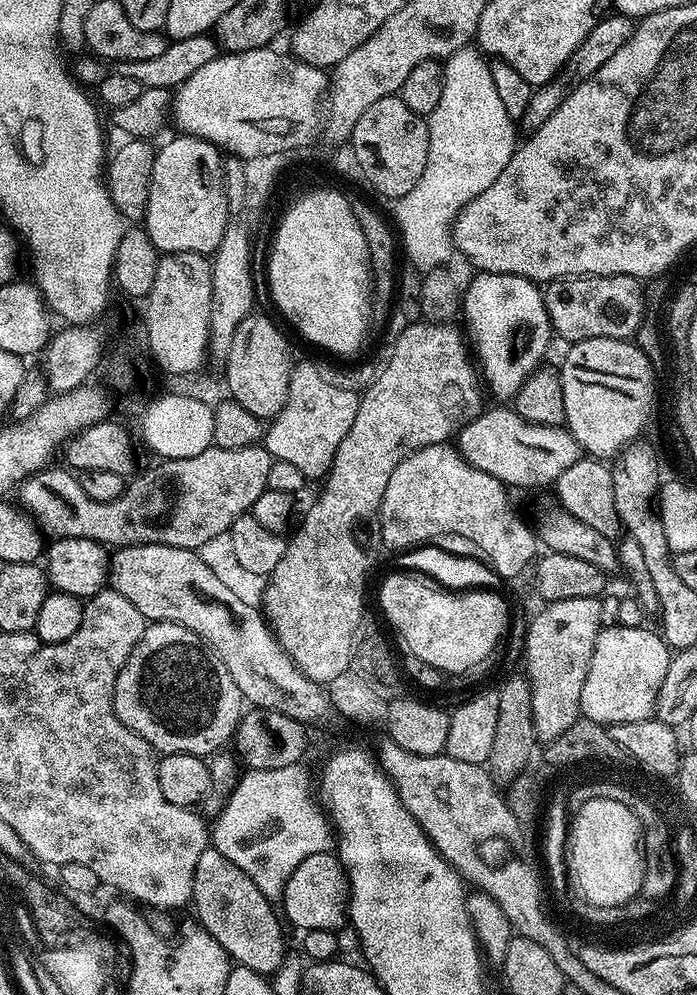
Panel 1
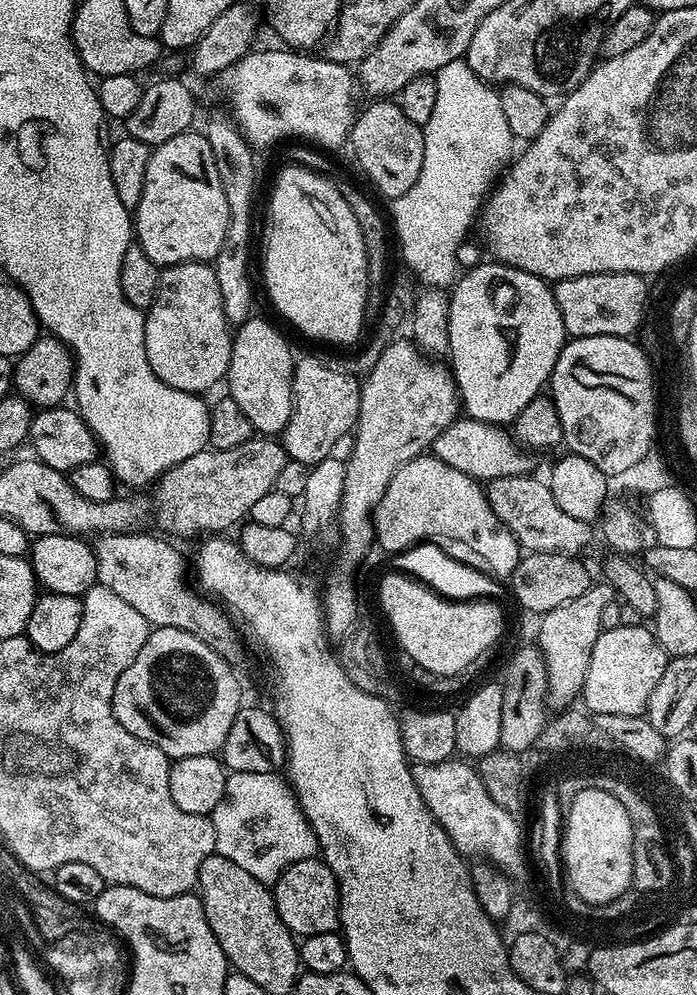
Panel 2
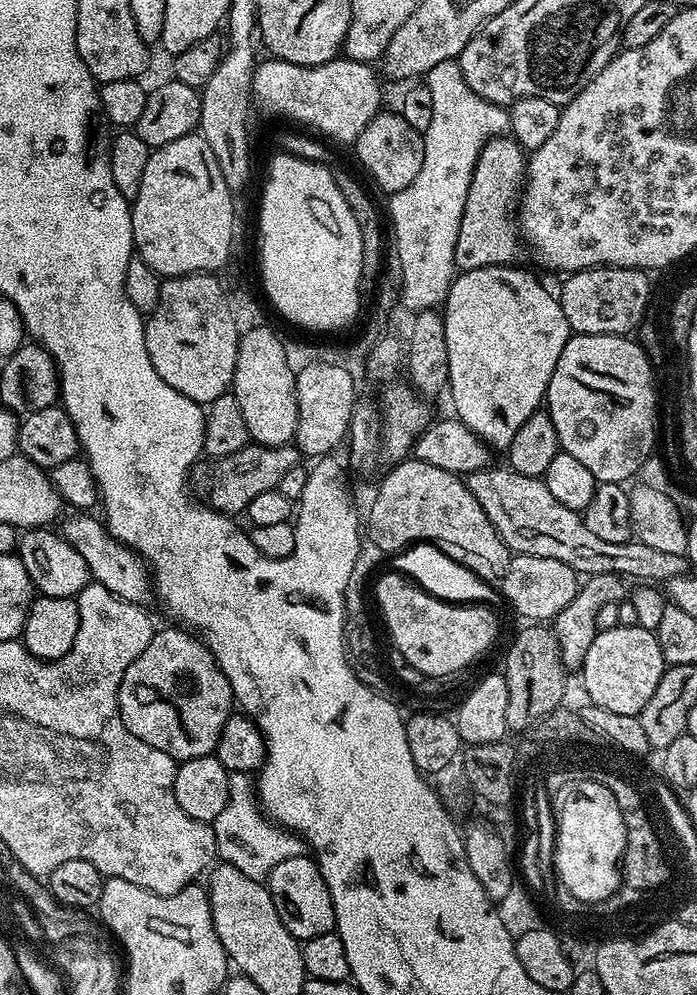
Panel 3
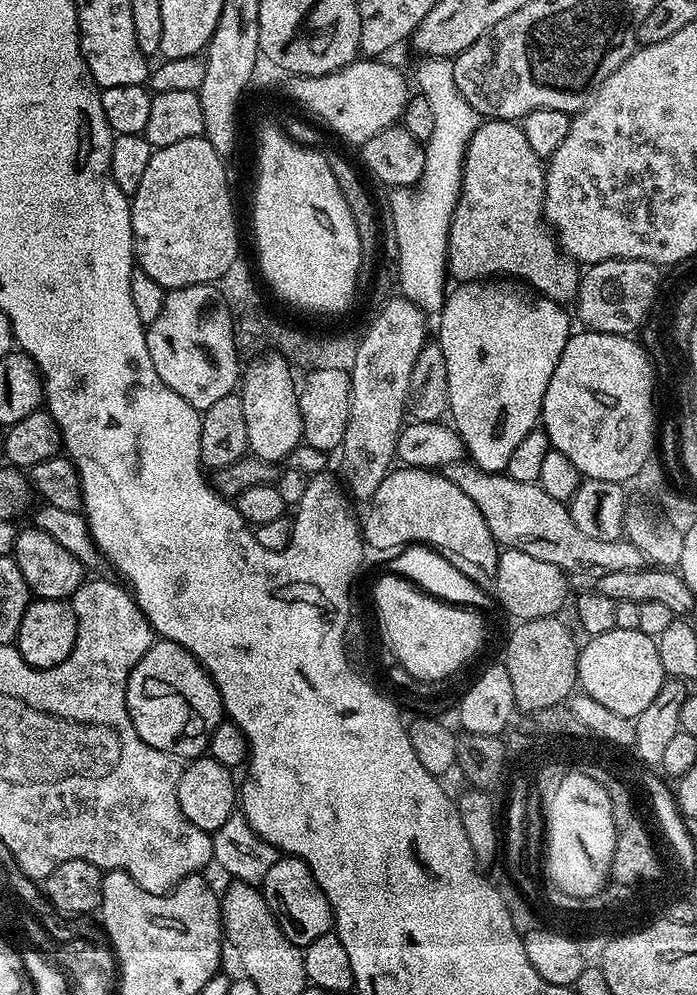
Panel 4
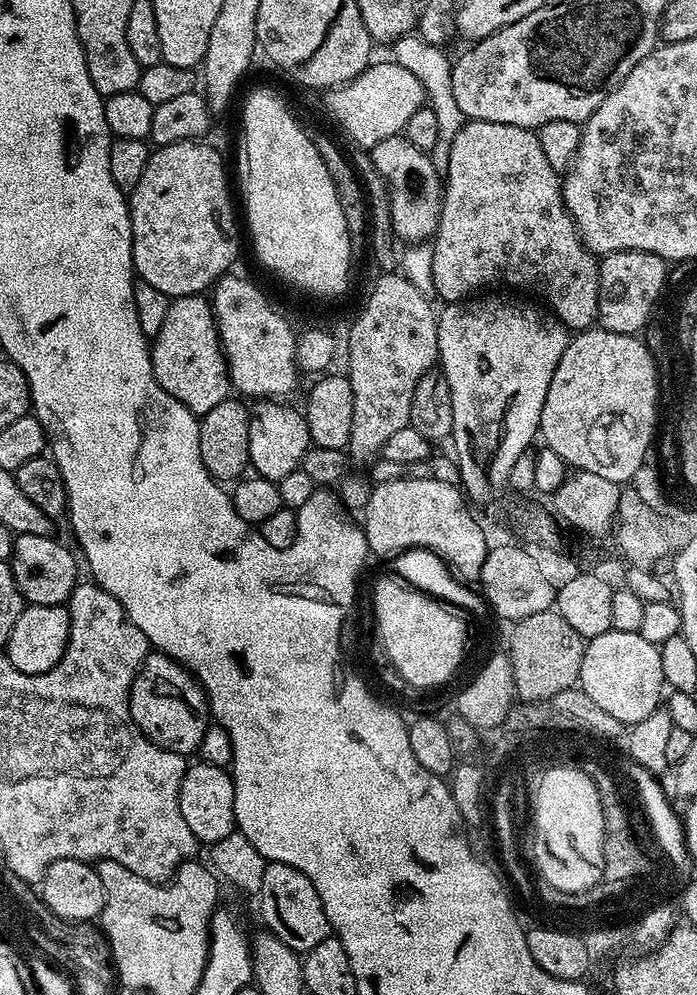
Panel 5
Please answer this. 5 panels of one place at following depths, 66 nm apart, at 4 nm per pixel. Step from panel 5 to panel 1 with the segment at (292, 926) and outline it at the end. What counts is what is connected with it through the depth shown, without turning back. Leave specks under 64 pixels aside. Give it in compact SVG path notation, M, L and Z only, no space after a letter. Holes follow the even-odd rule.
M331 851L311 854L294 870L286 882L282 897L282 916L294 927L304 932L330 930L336 932L345 927L348 915L348 876L340 864L339 856Z

